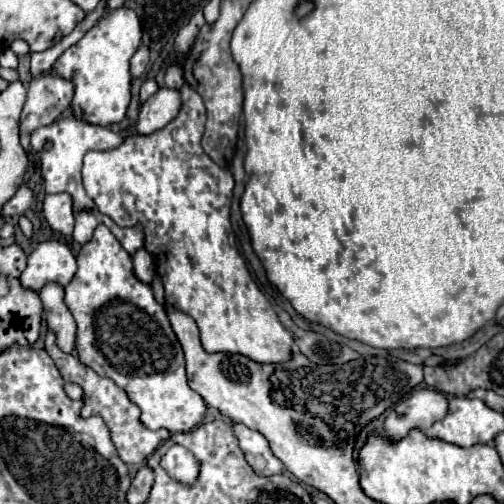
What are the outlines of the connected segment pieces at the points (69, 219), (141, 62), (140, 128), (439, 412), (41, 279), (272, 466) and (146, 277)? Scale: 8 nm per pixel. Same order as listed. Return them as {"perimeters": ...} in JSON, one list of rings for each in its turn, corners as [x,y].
{"perimeters":[[[[68,193],[46,195],[42,213],[48,225],[62,235],[72,235],[74,229],[74,213],[72,213],[72,197]]],[[[140,47],[140,49],[134,53],[134,57],[130,59],[130,73],[132,73],[132,77],[134,77],[134,79],[140,77],[140,75],[144,73],[146,65],[148,65],[148,49],[146,49],[146,47]]],[[[162,87],[156,95],[152,95],[148,101],[140,105],[136,133],[152,135],[152,131],[158,131],[160,127],[168,125],[176,117],[178,109],[180,109],[180,93]]],[[[420,387],[390,411],[390,415],[384,421],[382,435],[390,439],[402,439],[414,427],[426,431],[428,427],[432,427],[434,421],[444,419],[446,413],[448,397],[432,387]]],[[[44,241],[28,255],[28,267],[20,275],[24,289],[40,293],[48,283],[66,287],[76,273],[76,259],[68,245],[60,241]]],[[[232,421],[232,431],[236,435],[236,439],[240,441],[240,449],[248,461],[248,465],[260,473],[260,475],[274,475],[274,473],[282,473],[284,465],[280,459],[276,459],[268,447],[268,441],[264,439],[262,433],[252,431],[248,427],[244,427],[242,423]]],[[[140,249],[140,251],[134,253],[132,261],[134,261],[134,273],[136,273],[136,277],[142,283],[152,283],[152,279],[154,279],[154,261],[152,261],[152,255],[146,249]]]]}

